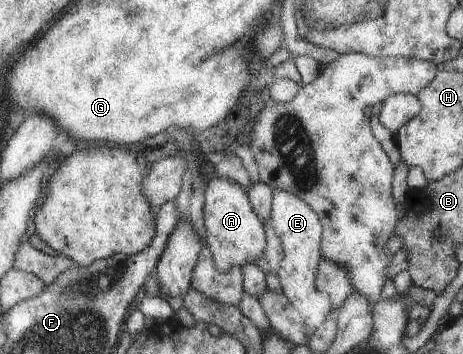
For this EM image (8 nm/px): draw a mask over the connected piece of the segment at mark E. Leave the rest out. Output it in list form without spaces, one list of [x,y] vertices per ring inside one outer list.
[[[285,190],[274,191],[274,202],[271,209],[271,220],[276,234],[282,240],[284,258],[280,261],[277,275],[282,293],[292,302],[292,306],[304,318],[308,330],[316,330],[326,321],[330,314],[330,296],[320,292],[316,285],[316,266],[322,261],[323,223],[305,200]]]

